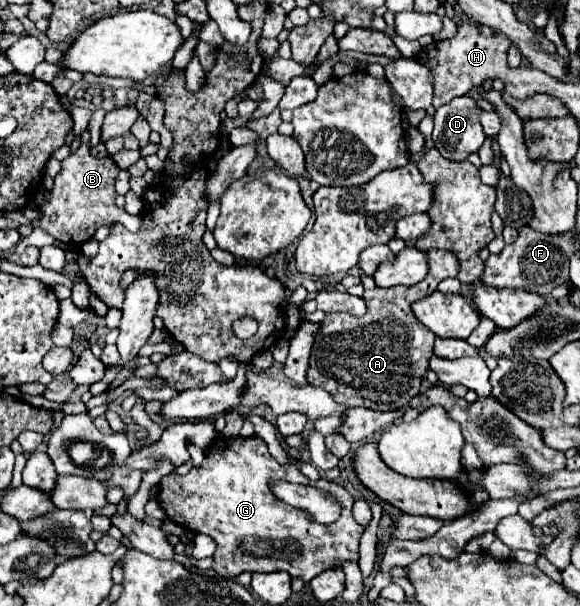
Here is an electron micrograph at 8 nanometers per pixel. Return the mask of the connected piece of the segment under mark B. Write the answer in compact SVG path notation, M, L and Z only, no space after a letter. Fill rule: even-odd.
M90 133L82 135L82 143L76 149L76 153L68 155L62 161L62 171L54 179L54 187L50 193L50 199L38 207L40 217L32 221L32 225L20 225L18 233L22 237L28 237L34 227L42 227L48 235L52 235L56 241L64 245L82 245L84 241L92 239L96 229L110 223L120 223L131 232L136 232L142 225L141 216L133 216L124 209L116 207L116 189L114 181L118 177L120 169L112 161L112 157L98 159L90 153Z

